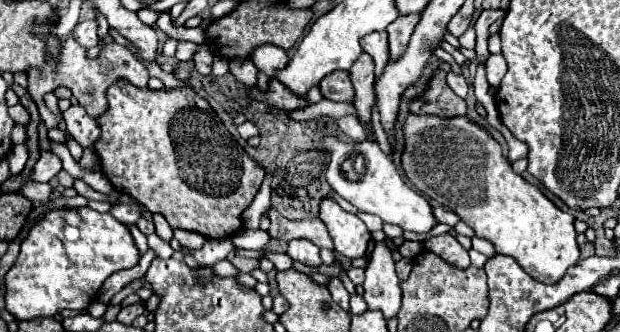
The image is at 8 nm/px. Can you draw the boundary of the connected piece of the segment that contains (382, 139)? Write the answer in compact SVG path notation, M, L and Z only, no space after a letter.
M375 99L375 105L372 108L372 117L371 117L371 123L372 123L372 129L376 135L376 141L380 147L380 149L386 154L391 154L391 148L390 143L388 140L388 136L386 135L384 129L382 128L382 125L380 123L380 114L379 109L377 106L377 99Z

